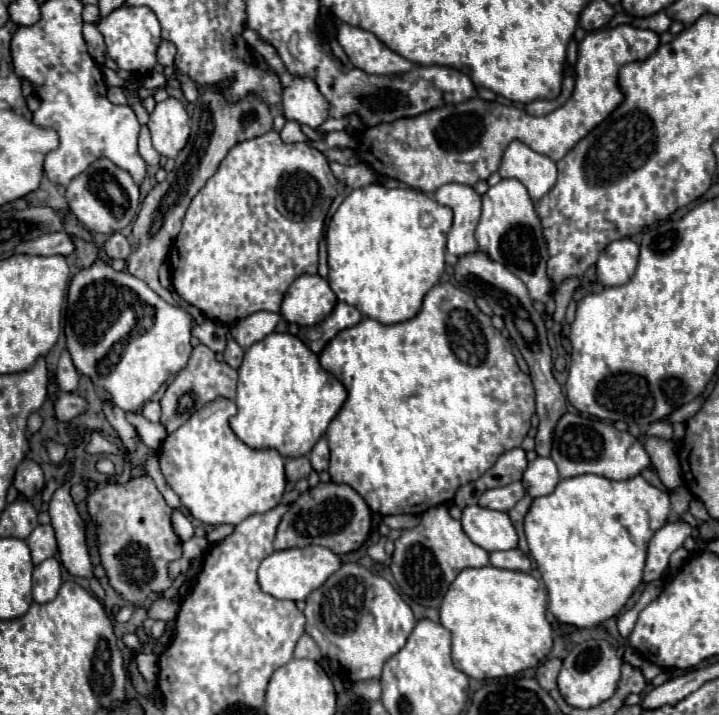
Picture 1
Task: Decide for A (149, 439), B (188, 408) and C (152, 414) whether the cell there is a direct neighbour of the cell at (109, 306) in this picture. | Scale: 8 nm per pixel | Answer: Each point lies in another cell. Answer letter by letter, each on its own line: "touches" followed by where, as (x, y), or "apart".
A: touches (133, 411)
B: touches (183, 367)
C: touches (144, 402)

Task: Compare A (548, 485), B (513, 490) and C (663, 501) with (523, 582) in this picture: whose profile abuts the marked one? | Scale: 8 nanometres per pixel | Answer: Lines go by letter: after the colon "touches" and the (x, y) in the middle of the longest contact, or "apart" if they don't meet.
A: apart
B: apart
C: touches (547, 594)

